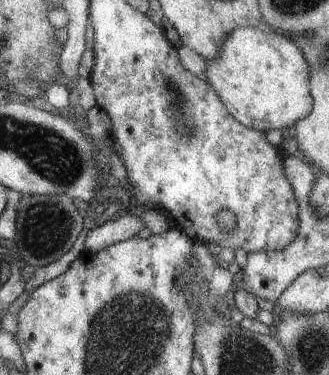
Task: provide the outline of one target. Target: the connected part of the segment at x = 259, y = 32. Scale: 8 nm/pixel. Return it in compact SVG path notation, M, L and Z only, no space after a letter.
M263 26L235 27L222 42L213 61L205 61L205 76L221 99L227 112L239 124L262 133L280 130L291 126L295 121L307 116L312 107L309 92L308 64L299 48L281 32L268 31Z

